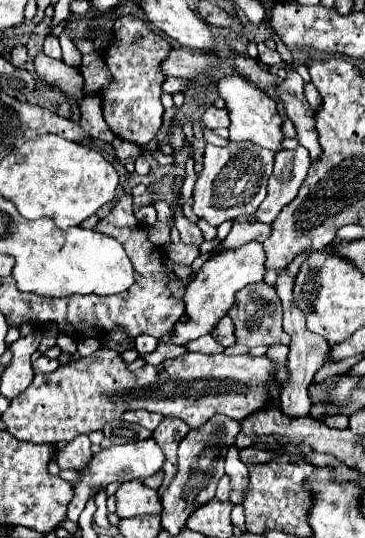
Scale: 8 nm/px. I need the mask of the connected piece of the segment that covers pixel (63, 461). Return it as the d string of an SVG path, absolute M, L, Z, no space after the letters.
M77 436L75 440L71 440L69 444L65 444L59 454L57 454L57 462L59 468L75 468L75 470L83 470L87 468L89 460L91 460L93 452L91 452L91 442L87 436Z

